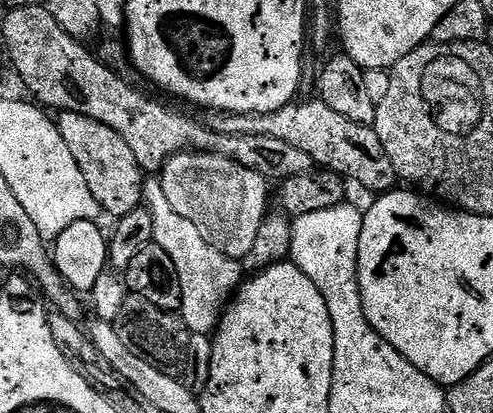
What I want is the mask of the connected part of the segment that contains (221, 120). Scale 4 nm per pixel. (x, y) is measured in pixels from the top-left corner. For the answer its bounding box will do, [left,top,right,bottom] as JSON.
[209,101,396,195]

